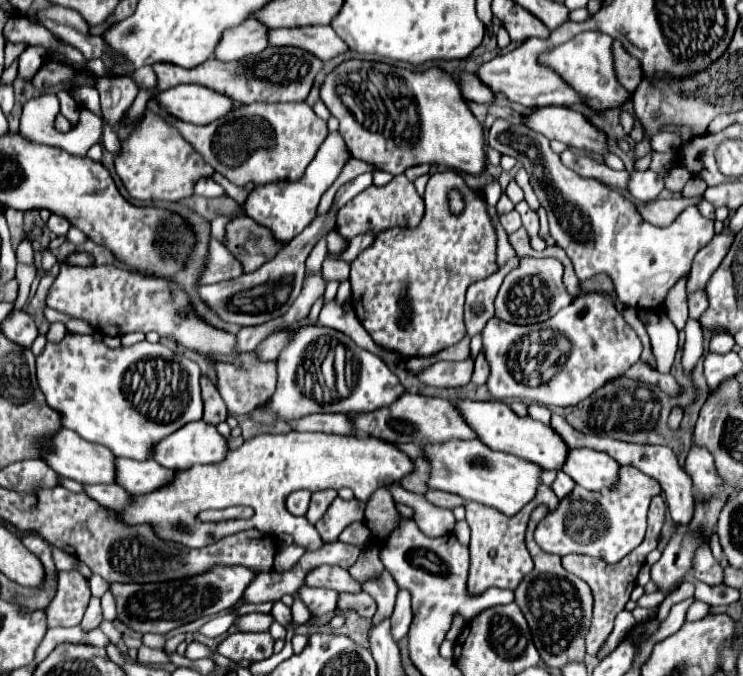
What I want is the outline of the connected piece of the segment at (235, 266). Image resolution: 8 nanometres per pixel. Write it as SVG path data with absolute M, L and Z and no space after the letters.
M211 239L211 249L209 249L209 263L207 269L201 277L201 283L221 283L221 281L229 281L235 277L241 277L243 265L241 261L217 239Z

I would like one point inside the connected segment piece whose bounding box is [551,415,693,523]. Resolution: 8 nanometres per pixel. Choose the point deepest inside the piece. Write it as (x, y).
(657, 461)

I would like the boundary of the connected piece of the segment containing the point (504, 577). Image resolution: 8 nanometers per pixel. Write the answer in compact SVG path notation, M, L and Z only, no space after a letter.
M539 485L539 493L535 501L531 501L531 505L525 505L525 509L521 509L513 517L507 517L497 509L491 509L479 503L465 505L467 523L471 527L471 543L469 543L471 567L469 567L469 581L467 581L467 589L471 597L485 593L489 587L503 587L503 589L515 591L523 581L523 577L533 571L533 561L525 547L525 529L527 529L531 511L539 505L547 505L549 511L555 511L555 507L559 505L559 499L549 487Z

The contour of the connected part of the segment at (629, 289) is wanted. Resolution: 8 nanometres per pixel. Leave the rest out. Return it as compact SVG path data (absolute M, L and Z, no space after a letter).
M495 119L487 135L489 147L515 157L529 173L531 187L539 203L547 209L551 237L565 249L581 281L605 273L611 277L619 301L635 309L659 309L667 291L691 269L695 253L715 237L713 221L705 219L697 207L687 207L671 225L655 227L641 217L635 203L617 189L587 179L565 167L551 151L549 139L521 123Z

